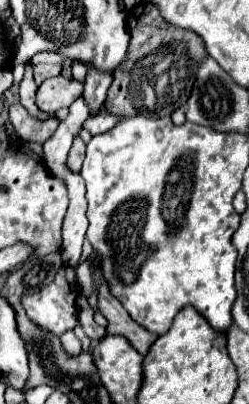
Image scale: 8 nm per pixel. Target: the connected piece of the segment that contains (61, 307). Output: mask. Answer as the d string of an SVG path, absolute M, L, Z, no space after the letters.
M63 266L49 286L37 294L23 296L23 308L35 324L55 332L55 336L61 336L77 324L75 300L79 294L81 290L75 280L75 270L67 270L67 266Z

